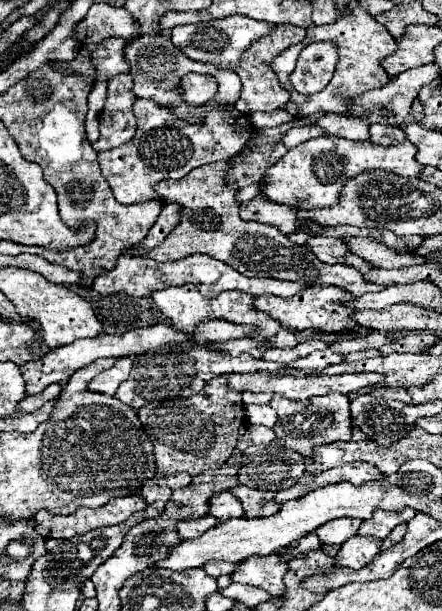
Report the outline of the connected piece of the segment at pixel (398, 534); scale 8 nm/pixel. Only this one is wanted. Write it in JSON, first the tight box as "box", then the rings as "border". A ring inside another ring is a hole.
{"box":[382,524,406,550],"border":[[[398,524],[398,526],[390,532],[390,536],[388,536],[386,540],[382,540],[382,550],[386,550],[386,548],[394,546],[396,542],[400,542],[400,540],[404,538],[404,534],[406,534],[406,524]]]}

